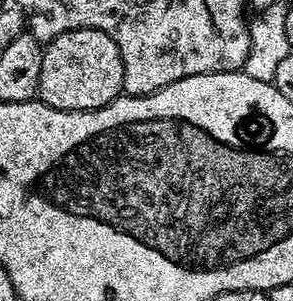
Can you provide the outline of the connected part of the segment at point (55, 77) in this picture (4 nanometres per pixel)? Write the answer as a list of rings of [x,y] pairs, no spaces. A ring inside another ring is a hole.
[[[97,29],[61,33],[43,48],[38,98],[53,109],[96,111],[118,99],[123,91],[123,62],[119,47]]]

